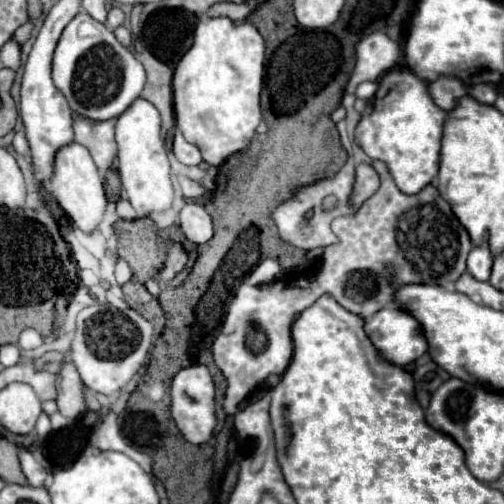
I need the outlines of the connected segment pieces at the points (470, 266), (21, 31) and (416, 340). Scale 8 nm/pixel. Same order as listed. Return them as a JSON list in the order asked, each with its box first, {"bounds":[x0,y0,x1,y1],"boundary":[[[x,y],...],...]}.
[{"bounds":[467,242,493,282],"boundary":[[[483,242],[479,248],[473,248],[469,258],[467,258],[467,270],[479,282],[489,280],[489,276],[491,276],[491,264],[493,264],[493,256],[489,252],[487,242]]]},{"bounds":[11,22,33,46],"boundary":[[[27,22],[27,24],[23,24],[23,26],[19,26],[17,30],[15,30],[15,34],[11,36],[19,46],[23,46],[27,40],[29,40],[29,36],[31,36],[31,32],[33,32],[33,24],[31,22]]]},{"bounds":[363,306,427,366],"boundary":[[[399,306],[379,310],[365,320],[363,328],[377,354],[395,366],[407,366],[427,352],[419,322]]]}]

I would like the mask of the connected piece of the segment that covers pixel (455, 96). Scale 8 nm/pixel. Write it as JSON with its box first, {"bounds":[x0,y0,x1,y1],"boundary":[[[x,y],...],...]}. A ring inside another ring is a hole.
{"bounds":[429,78,467,110],"boundary":[[[439,78],[429,84],[429,94],[439,108],[451,110],[461,96],[467,96],[467,86],[457,78]]]}

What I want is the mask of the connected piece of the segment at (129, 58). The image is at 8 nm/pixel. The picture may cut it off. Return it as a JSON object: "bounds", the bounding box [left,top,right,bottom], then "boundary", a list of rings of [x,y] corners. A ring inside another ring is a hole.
{"bounds":[53,12,145,120],"boundary":[[[79,12],[63,30],[59,44],[55,48],[53,56],[53,82],[55,86],[65,94],[69,106],[79,116],[91,118],[91,120],[111,120],[117,118],[131,106],[135,98],[139,98],[143,86],[145,86],[145,68],[143,64],[125,48],[119,44],[115,34],[107,30],[101,22],[95,22],[87,12]]]}

